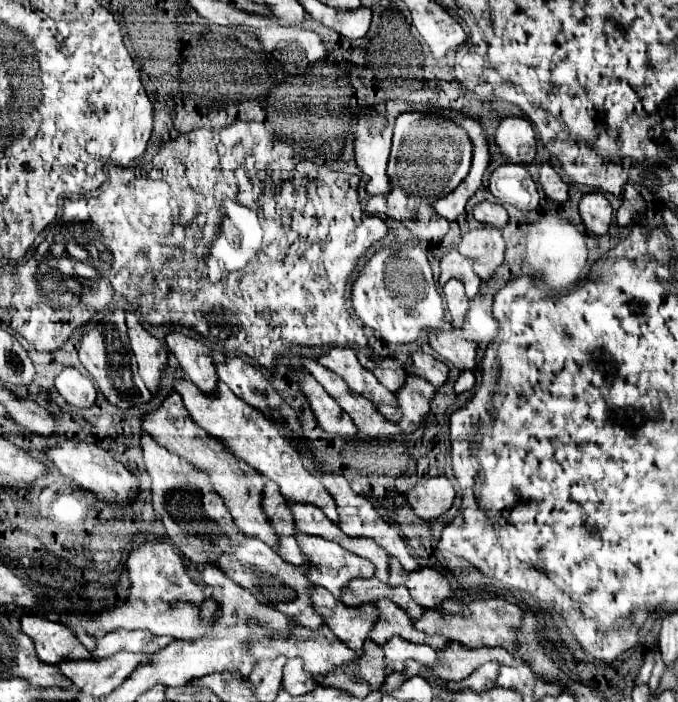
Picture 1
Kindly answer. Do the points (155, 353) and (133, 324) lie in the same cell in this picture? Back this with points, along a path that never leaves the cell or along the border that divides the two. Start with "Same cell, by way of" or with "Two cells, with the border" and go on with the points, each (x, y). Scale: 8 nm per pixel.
Same cell, by way of (142, 339)

